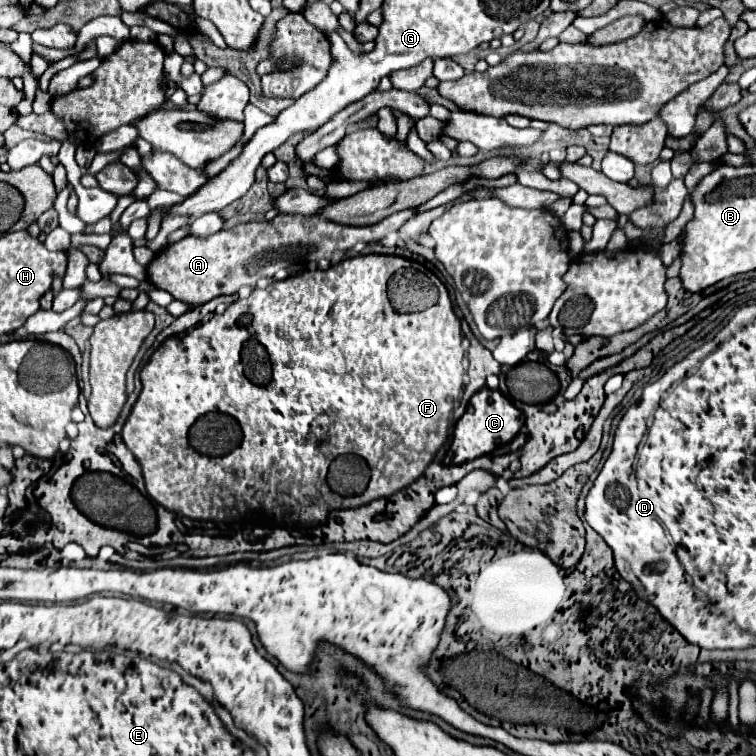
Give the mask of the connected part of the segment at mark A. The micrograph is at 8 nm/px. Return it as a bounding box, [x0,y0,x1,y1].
[146,210,414,308]

